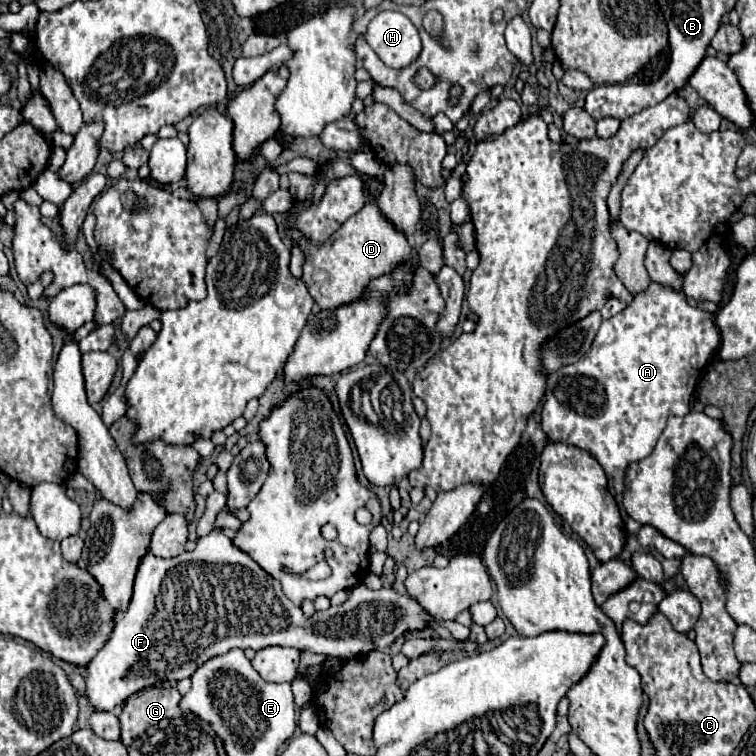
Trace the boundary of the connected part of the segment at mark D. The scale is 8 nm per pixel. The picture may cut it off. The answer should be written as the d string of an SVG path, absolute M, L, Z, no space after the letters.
M376 201L368 203L362 211L350 217L324 245L308 245L300 239L306 251L304 283L308 293L322 309L338 309L364 297L368 283L376 277L392 273L398 265L414 259L414 249L408 245L404 233L394 229L380 213Z

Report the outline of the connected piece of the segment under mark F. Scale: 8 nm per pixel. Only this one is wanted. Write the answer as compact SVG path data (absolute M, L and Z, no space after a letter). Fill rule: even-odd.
M216 527L210 535L198 539L196 549L190 553L182 553L174 559L160 559L148 553L142 559L128 609L120 615L120 619L116 619L112 637L86 669L86 695L96 711L112 711L136 691L160 685L164 681L180 681L192 677L192 673L202 663L216 655L224 655L234 647L252 647L258 651L270 645L282 645L296 647L300 651L322 653L326 657L352 659L358 653L388 647L406 629L422 629L426 621L432 621L432 617L418 605L416 599L400 595L394 589L372 591L362 583L352 589L352 595L346 603L330 607L328 611L316 611L314 619L308 621L302 609L286 599L280 583L246 553L234 547L234 543ZM164 587L174 587L174 605L164 605Z

